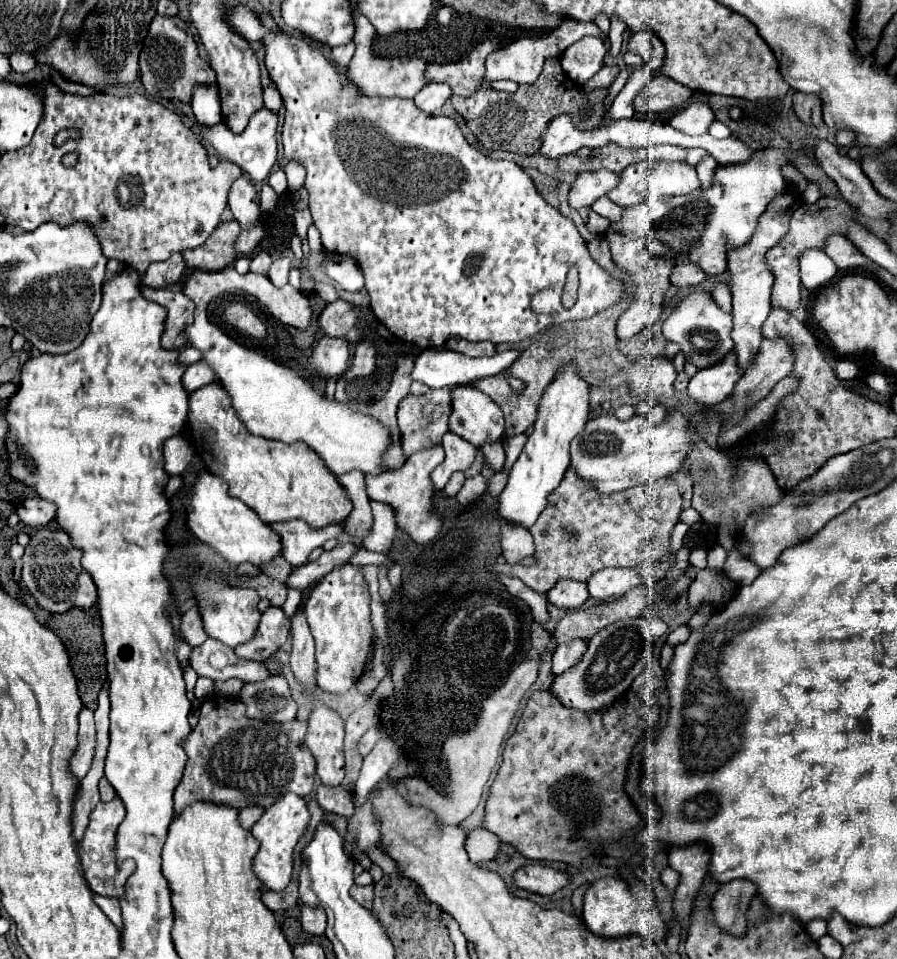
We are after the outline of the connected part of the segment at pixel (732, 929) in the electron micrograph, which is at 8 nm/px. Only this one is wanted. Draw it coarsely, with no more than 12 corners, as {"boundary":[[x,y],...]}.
{"boundary":[[748,881],[722,885],[712,919],[732,937],[746,933],[754,897]]}

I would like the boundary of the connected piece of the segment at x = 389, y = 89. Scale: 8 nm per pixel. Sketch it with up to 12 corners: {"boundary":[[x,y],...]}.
{"boundary":[[356,17],[356,53],[344,71],[362,97],[412,99],[422,59],[380,59],[374,27]]}

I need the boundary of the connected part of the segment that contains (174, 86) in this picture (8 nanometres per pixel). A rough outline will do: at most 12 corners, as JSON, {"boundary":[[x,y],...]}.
{"boundary":[[156,15],[140,53],[152,97],[190,103],[214,83],[180,17]]}

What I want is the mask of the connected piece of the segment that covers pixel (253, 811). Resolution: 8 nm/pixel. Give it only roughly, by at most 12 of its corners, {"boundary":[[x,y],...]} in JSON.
{"boundary":[[242,807],[238,821],[242,827],[252,827],[262,807]]}

